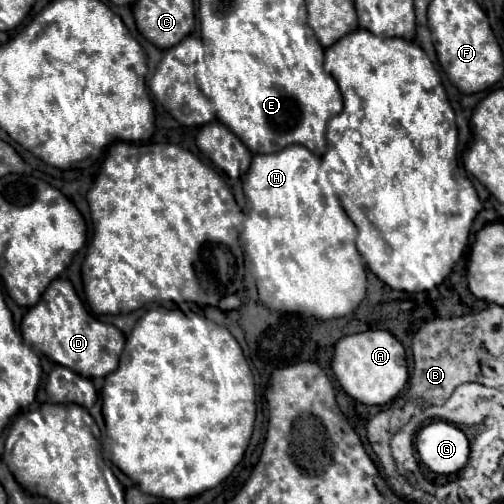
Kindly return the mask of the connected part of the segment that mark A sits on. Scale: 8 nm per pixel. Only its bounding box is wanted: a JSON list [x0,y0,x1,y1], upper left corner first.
[331,330,409,404]

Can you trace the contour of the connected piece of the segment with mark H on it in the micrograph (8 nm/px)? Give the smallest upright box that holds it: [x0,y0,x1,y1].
[242,144,365,320]

